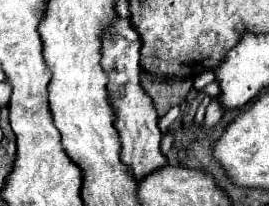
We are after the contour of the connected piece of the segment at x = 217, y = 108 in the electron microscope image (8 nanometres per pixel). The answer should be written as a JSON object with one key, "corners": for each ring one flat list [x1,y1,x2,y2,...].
{"corners":[[213,99,213,101,209,103,209,107,207,107,207,111,205,111,203,129,205,129,205,131,213,131,213,127,219,123,221,115,223,115,223,107,219,105,219,101,217,101,217,99]]}

